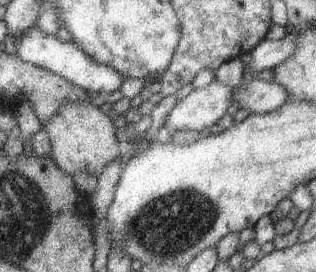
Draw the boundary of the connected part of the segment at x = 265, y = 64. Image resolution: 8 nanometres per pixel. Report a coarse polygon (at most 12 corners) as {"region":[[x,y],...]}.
{"region":[[295,32],[261,39],[243,69],[255,75],[293,53]]}

